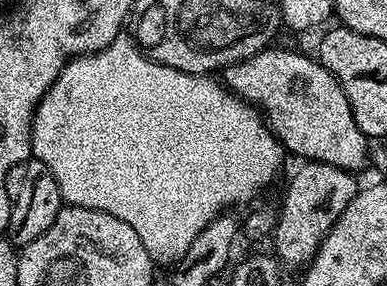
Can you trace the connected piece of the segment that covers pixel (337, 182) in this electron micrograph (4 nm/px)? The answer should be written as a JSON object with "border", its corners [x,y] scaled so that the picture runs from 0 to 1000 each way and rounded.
{"border":[[[778,566],[778,584],[755,612],[734,699],[718,710],[708,825],[708,888],[736,937],[786,941],[814,899],[827,850],[853,815],[876,752],[902,717],[925,664],[922,615],[840,570]]]}

